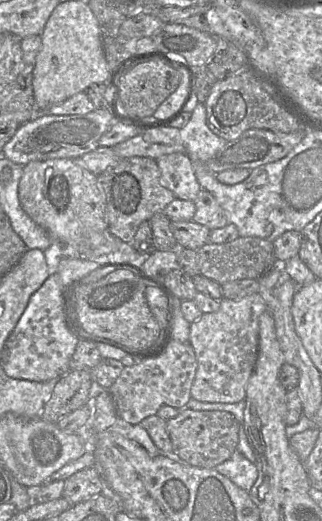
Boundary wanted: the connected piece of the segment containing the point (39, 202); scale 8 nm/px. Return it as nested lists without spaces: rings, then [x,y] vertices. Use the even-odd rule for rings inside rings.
[[[50,159],[44,161],[31,161],[25,166],[23,166],[22,176],[18,185],[18,198],[22,209],[26,214],[40,227],[45,229],[53,242],[57,242],[62,245],[59,247],[59,258],[80,258],[80,254],[93,254],[95,256],[107,255],[113,251],[116,251],[119,248],[119,238],[113,236],[108,227],[106,220],[106,202],[105,202],[105,193],[99,183],[98,175],[90,172],[82,165],[79,164],[77,159]]]

